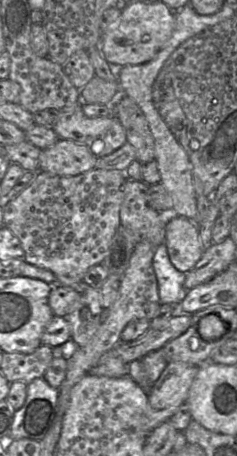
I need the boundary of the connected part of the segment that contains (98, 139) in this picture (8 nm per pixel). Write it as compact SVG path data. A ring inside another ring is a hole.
M82 101L56 111L52 128L60 139L86 145L97 158L113 153L127 142L126 131L116 116L87 117L82 110Z

